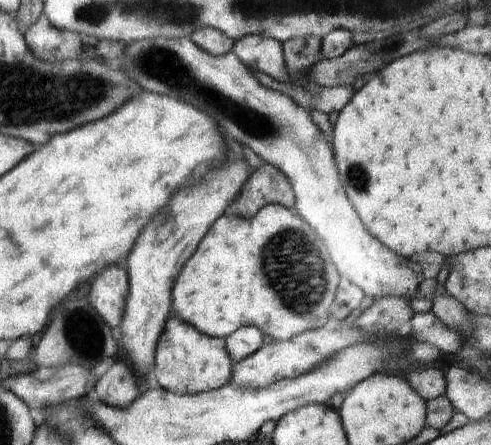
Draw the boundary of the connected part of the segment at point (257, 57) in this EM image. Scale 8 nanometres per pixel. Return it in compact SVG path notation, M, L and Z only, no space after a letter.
M245 35L234 41L232 51L250 69L269 74L277 82L290 82L282 43L278 40L261 35Z

